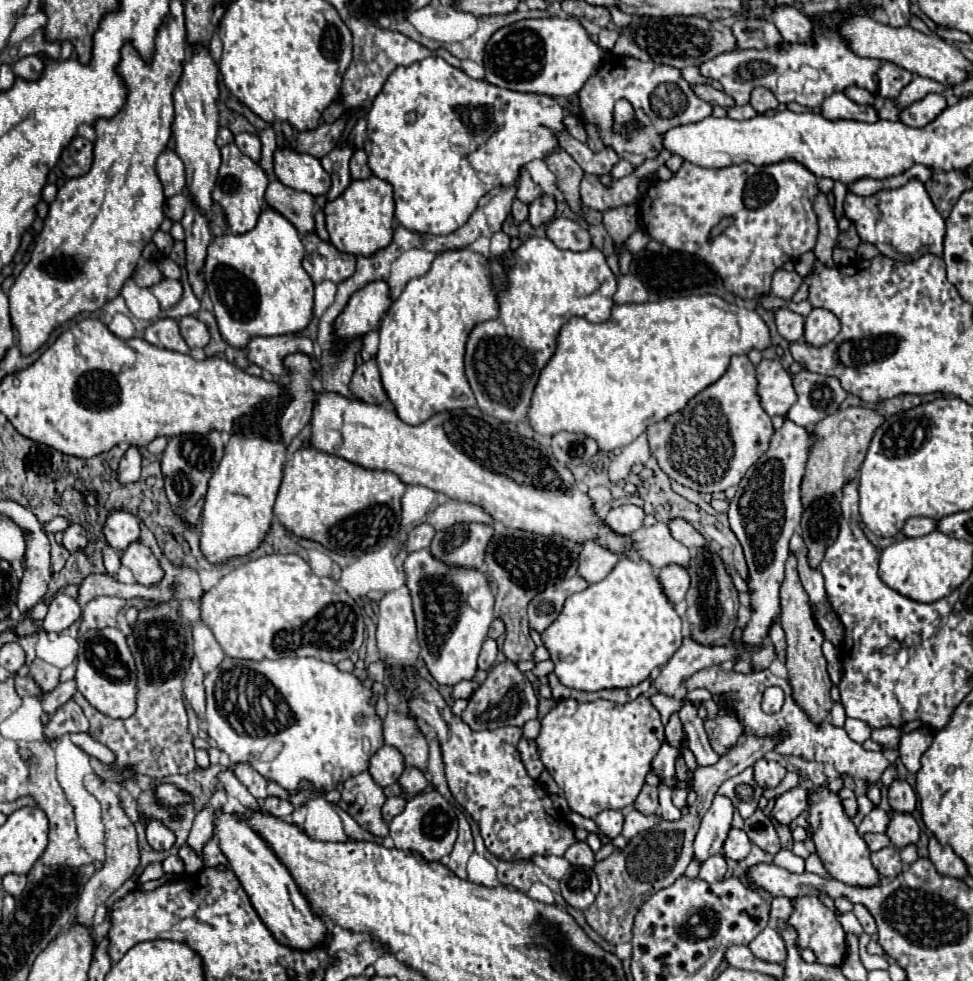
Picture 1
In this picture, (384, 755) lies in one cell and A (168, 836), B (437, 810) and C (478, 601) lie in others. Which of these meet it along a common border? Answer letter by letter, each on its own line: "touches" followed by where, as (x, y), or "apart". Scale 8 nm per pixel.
A: apart
B: apart
C: apart

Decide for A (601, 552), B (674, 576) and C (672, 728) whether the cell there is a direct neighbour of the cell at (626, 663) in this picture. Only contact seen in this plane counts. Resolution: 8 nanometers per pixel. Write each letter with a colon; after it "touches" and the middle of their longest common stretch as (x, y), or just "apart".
A: touches (607, 575)
B: touches (664, 590)
C: apart

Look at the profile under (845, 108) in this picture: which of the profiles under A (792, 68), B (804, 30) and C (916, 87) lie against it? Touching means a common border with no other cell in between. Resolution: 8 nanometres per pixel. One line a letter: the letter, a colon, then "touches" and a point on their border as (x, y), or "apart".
A: touches (828, 96)
B: apart
C: apart

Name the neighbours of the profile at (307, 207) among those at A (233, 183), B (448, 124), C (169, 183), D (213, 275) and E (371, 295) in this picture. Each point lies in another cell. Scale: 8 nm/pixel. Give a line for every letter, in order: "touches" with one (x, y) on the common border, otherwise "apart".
A: touches (265, 193)
B: apart
C: apart
D: touches (285, 218)
E: apart

